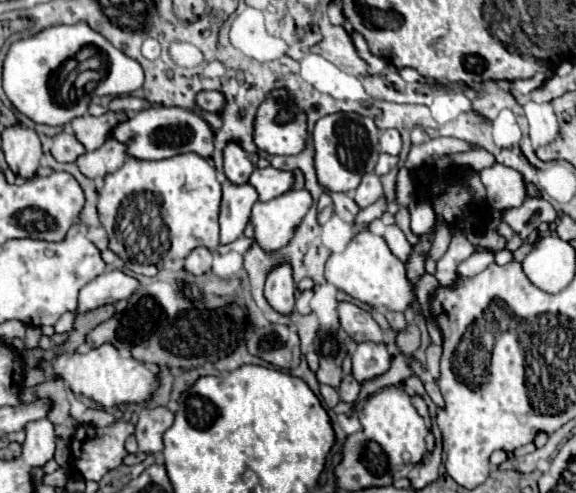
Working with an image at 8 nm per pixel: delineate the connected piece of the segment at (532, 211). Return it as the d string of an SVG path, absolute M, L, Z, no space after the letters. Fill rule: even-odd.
M530 197L522 203L522 207L518 209L508 209L504 211L504 221L512 227L512 231L520 237L520 239L528 239L540 223L554 223L558 217L558 213L554 211L554 207L544 201L542 197Z

